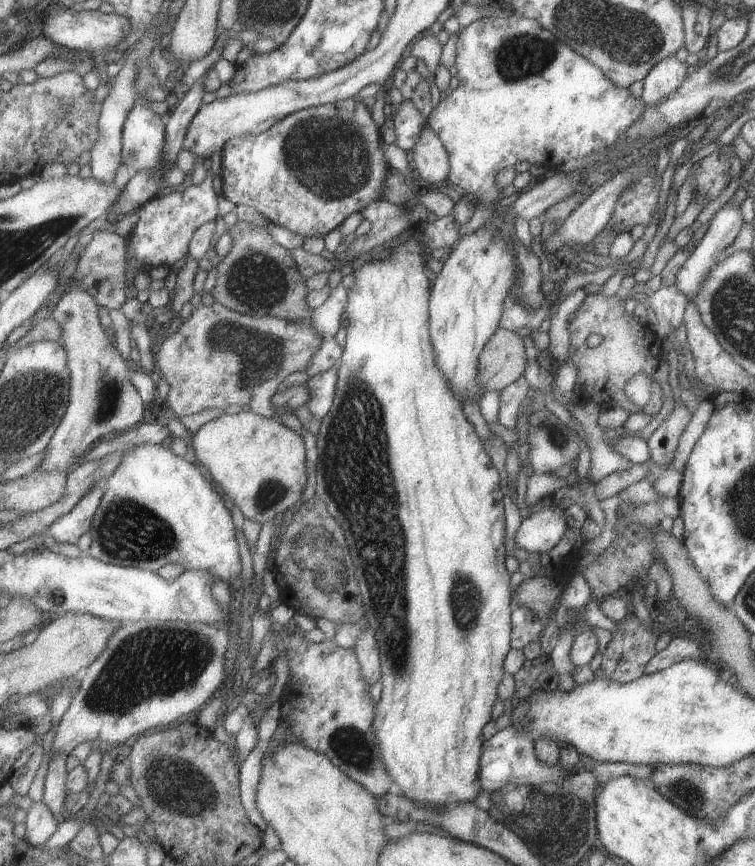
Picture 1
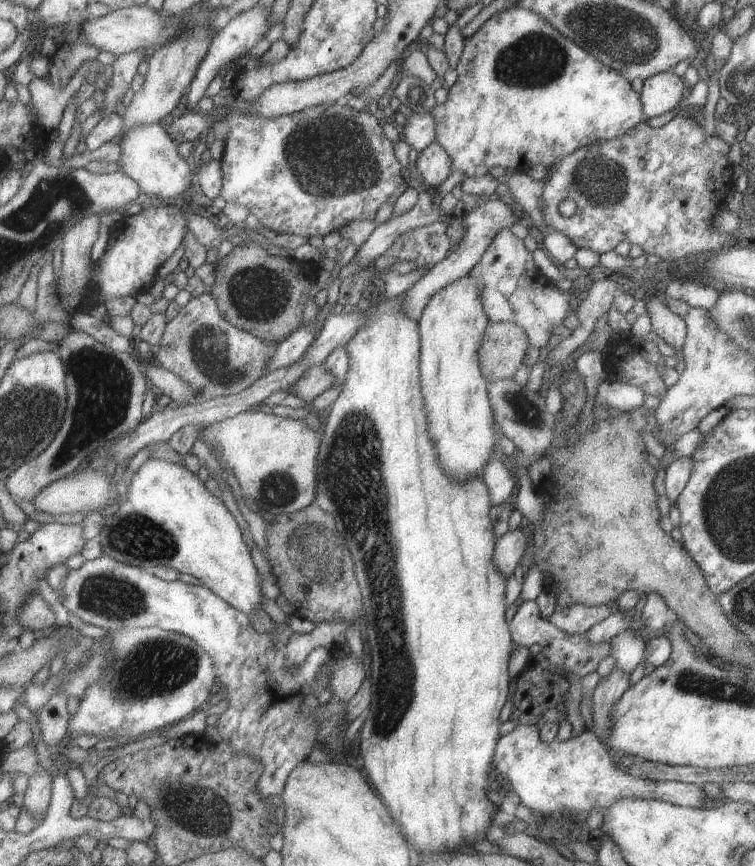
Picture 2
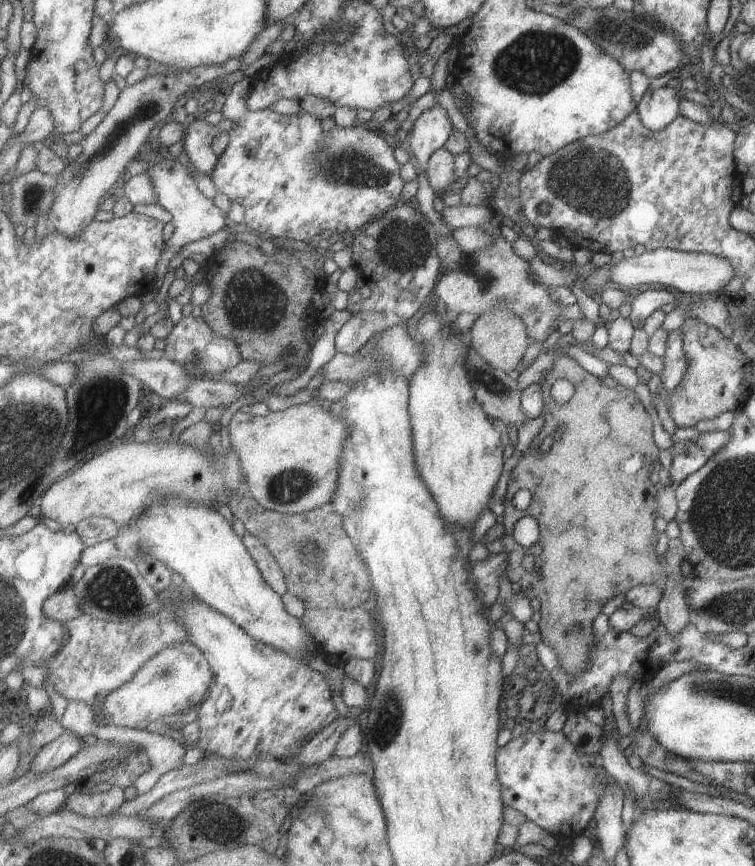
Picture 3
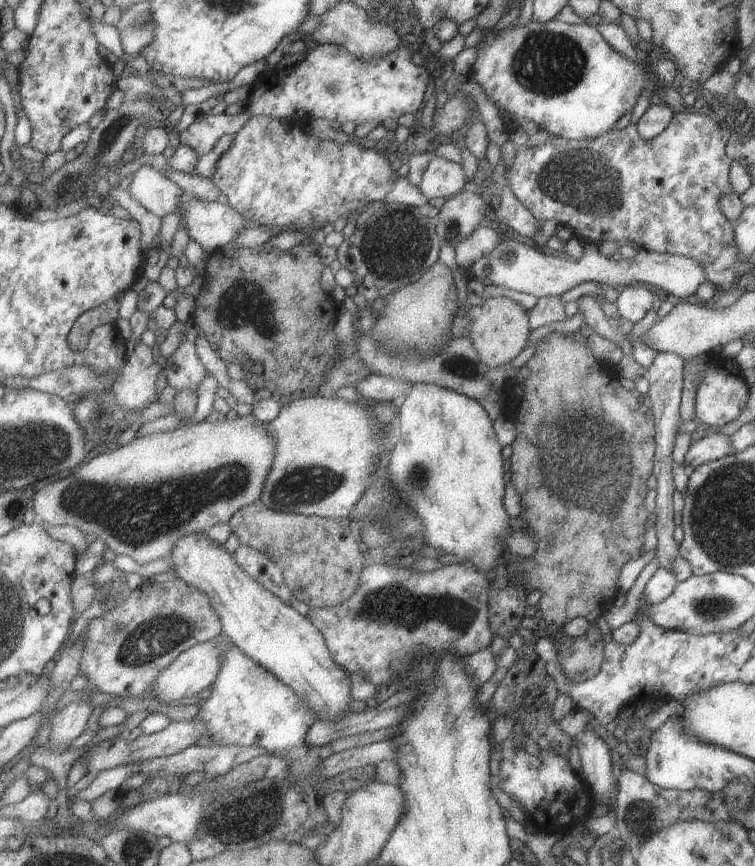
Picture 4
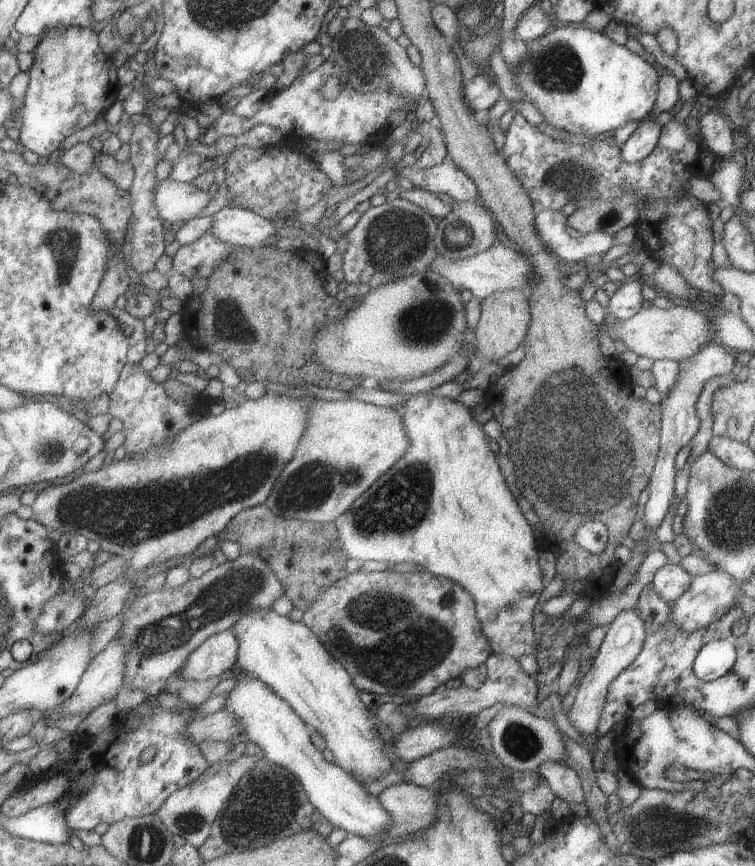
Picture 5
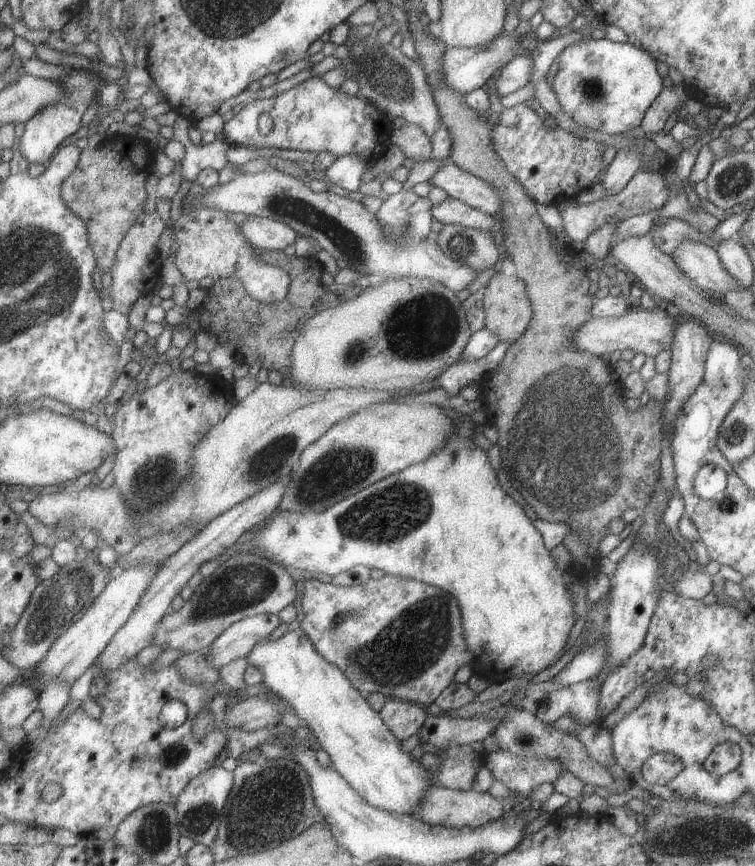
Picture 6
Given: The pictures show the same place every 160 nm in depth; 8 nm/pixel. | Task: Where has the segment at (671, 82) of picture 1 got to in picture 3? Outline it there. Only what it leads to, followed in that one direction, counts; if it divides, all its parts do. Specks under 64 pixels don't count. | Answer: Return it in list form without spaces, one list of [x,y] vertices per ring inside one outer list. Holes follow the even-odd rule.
[[[668,83],[662,88],[645,91],[636,104],[635,112],[649,132],[661,131],[679,115],[680,99],[677,85]]]

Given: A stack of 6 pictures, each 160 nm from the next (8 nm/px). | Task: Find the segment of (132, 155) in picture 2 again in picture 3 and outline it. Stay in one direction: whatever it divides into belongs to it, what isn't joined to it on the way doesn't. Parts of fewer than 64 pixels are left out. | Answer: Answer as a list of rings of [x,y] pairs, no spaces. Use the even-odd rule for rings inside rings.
[[[148,142],[141,148],[137,159],[149,165],[149,169],[145,173],[153,178],[155,192],[159,196],[159,205],[173,214],[173,235],[166,242],[166,250],[163,250],[159,264],[157,264],[157,281],[155,286],[159,289],[163,280],[165,280],[165,276],[167,276],[167,272],[169,272],[167,267],[174,254],[185,244],[201,240],[221,230],[227,218],[221,208],[217,208],[212,200],[208,200],[197,190],[196,185],[191,180],[191,176],[189,176],[188,172],[185,172],[185,167],[168,156],[166,148],[163,148],[161,144],[153,146],[153,142]]]

